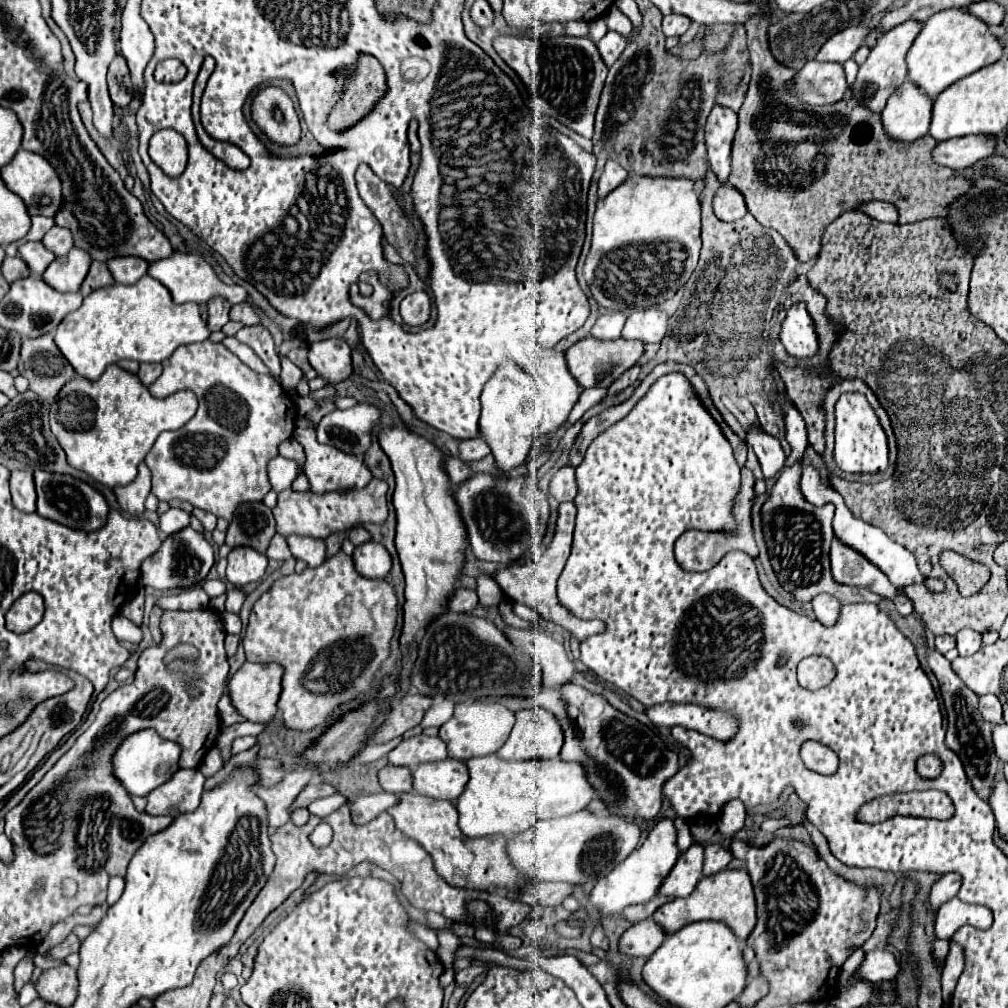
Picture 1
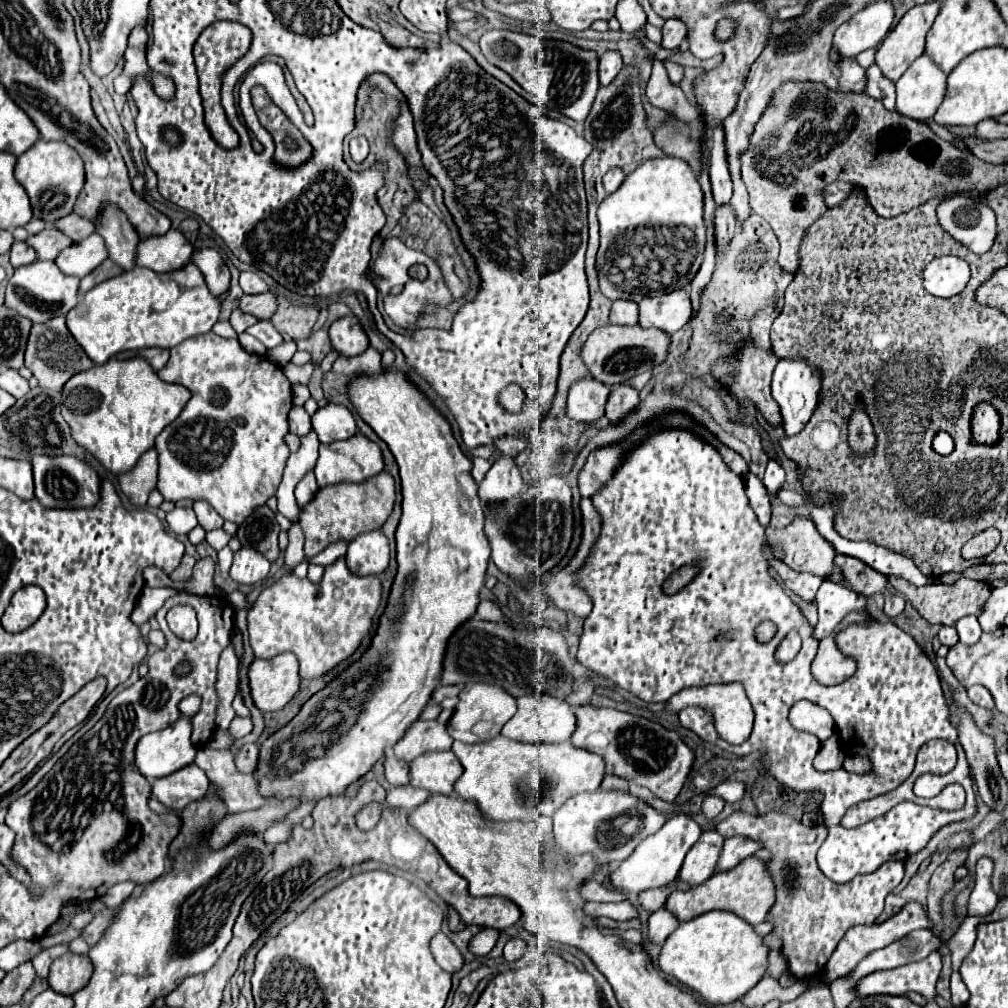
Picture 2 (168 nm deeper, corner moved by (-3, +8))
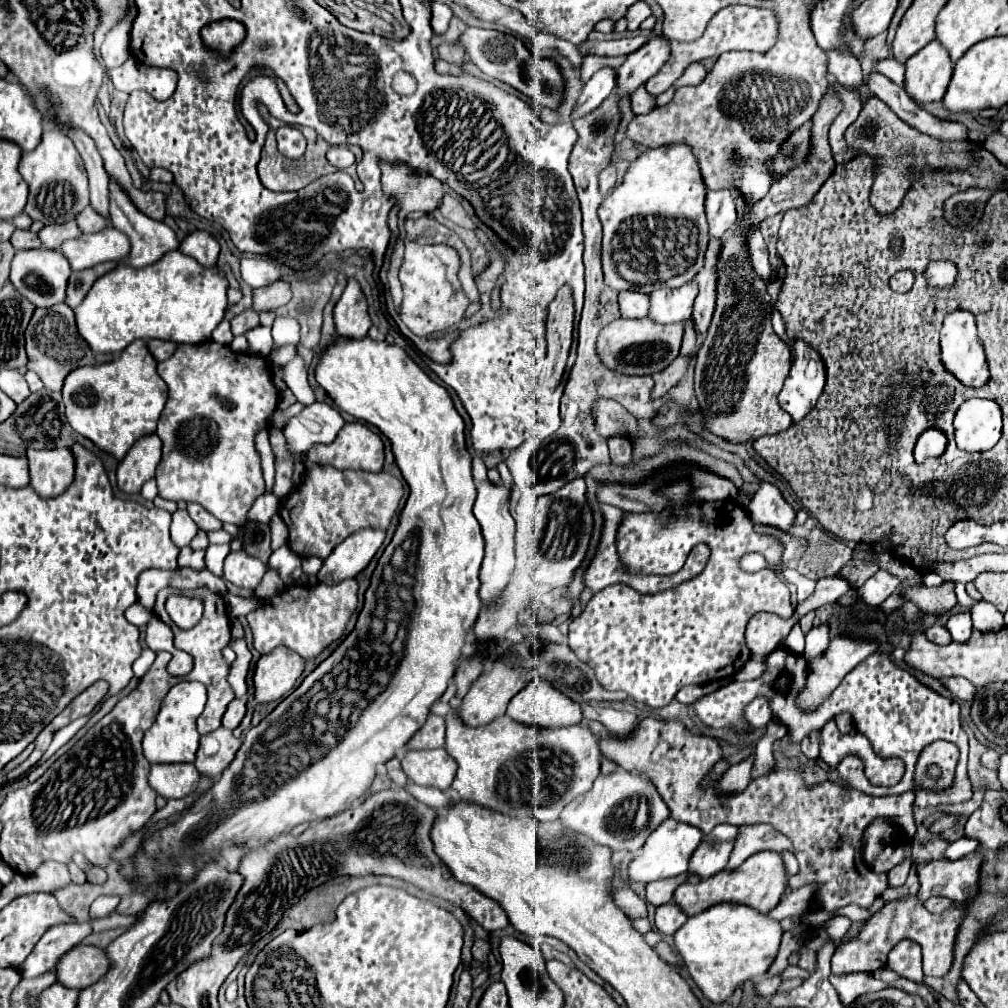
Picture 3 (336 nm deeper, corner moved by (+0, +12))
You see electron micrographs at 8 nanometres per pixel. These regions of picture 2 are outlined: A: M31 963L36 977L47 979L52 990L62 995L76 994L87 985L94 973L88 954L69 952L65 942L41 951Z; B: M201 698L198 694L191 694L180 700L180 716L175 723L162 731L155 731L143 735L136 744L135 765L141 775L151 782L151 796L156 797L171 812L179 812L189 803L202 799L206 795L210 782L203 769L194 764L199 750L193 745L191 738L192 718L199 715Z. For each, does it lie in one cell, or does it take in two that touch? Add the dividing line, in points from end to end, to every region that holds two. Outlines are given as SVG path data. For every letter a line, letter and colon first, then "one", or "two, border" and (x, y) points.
A: two, border (68, 952), (63, 952), (49, 966), (47, 978)
B: two, border (193, 763), (187, 764), (170, 774), (160, 776), (151, 782)

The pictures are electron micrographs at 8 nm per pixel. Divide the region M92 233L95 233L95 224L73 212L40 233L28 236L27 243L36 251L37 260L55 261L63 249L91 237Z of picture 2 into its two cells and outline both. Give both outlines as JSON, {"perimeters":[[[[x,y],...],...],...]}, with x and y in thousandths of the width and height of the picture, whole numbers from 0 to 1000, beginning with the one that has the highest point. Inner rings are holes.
{"perimeters":[[[[69,211],[66,215],[61,215],[53,221],[56,227],[64,231],[72,241],[77,241],[90,235],[94,231],[94,222],[87,216],[79,215],[75,211]]],[[[47,224],[40,231],[28,234],[27,241],[36,249],[37,258],[48,259],[55,259],[63,247],[72,243],[72,239],[55,224]]]]}

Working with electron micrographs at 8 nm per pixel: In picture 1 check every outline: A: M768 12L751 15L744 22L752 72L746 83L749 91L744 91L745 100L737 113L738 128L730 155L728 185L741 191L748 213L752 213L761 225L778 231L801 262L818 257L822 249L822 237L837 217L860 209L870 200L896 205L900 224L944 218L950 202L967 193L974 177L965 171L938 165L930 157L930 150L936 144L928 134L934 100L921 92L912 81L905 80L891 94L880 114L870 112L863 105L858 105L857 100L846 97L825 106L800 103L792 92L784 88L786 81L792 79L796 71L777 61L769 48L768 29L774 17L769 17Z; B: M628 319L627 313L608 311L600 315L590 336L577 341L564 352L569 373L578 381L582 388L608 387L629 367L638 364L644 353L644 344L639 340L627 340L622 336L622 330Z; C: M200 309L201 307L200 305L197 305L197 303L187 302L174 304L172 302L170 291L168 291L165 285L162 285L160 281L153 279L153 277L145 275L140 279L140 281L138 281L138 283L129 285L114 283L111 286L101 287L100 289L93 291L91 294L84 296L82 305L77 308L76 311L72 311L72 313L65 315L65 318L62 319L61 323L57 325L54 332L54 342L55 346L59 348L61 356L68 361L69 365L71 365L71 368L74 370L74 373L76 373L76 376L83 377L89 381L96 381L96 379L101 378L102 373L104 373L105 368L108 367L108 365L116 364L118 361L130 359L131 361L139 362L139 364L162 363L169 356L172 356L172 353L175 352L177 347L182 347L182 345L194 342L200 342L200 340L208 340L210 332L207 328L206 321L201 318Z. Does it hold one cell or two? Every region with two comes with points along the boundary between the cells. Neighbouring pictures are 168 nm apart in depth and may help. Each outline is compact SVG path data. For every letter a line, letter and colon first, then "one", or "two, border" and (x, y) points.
A: two, border (880, 114), (884, 133), (894, 143), (908, 144), (927, 134)
B: two, border (590, 336), (601, 340), (610, 340), (622, 336)
C: one

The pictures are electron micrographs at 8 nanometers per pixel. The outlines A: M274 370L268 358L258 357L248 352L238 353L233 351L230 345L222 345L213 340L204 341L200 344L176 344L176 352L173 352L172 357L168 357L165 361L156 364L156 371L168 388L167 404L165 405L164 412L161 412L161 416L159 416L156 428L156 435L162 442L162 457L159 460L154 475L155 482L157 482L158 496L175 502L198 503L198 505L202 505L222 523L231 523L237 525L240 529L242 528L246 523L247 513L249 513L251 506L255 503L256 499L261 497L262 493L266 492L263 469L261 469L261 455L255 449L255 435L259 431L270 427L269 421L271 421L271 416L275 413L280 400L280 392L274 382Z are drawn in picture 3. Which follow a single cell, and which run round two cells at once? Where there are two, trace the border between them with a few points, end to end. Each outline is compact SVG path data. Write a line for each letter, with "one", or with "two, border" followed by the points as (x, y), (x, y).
A: one

